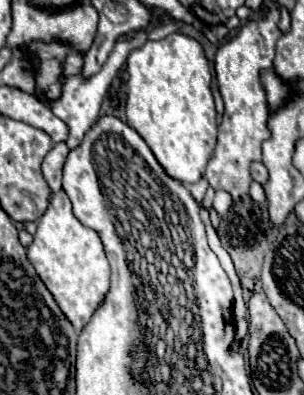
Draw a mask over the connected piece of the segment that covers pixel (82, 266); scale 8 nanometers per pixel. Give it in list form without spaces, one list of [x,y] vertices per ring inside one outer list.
[[[63,190],[51,196],[49,208],[39,218],[33,242],[27,246],[27,260],[53,294],[61,312],[79,332],[99,308],[99,302],[103,302],[103,294],[107,294],[109,264],[99,236],[71,214],[71,200],[63,194]]]

